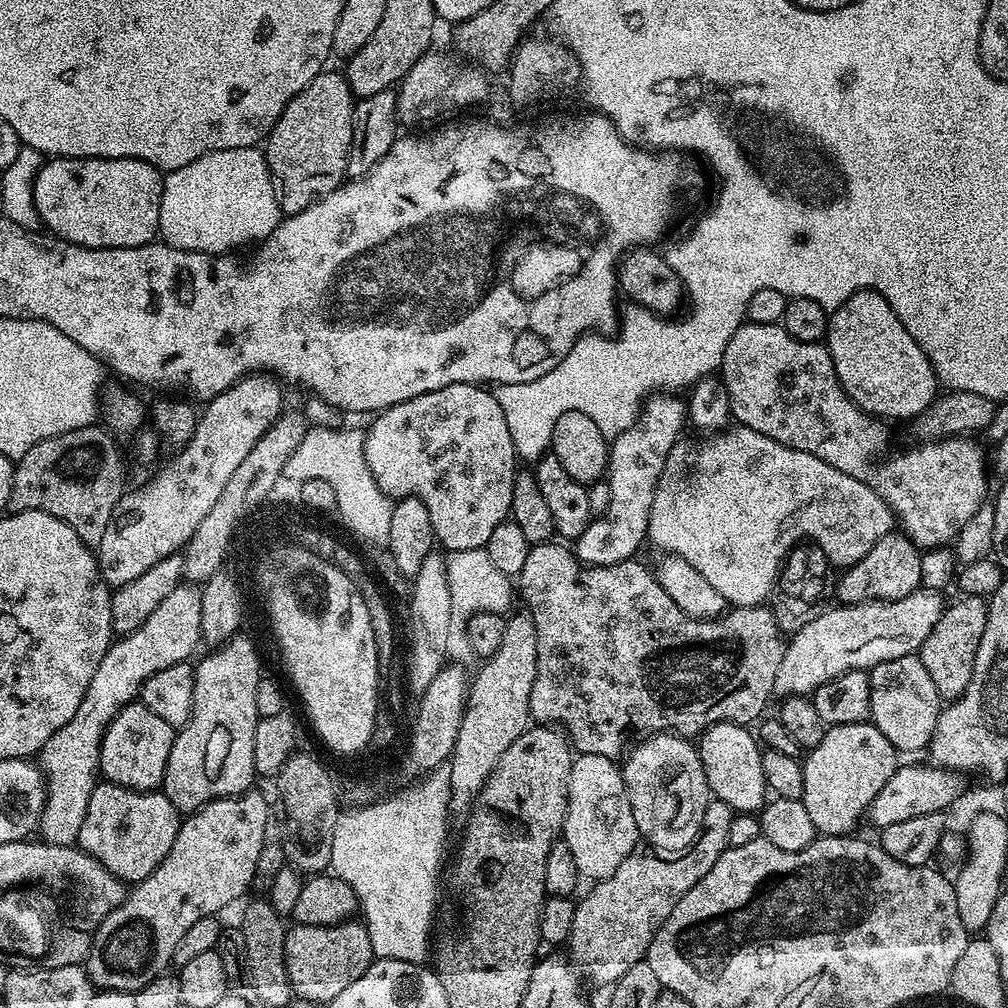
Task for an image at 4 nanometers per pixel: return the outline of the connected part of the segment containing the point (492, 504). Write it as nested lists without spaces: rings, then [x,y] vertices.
[[[451,384],[442,386],[442,390],[434,390],[426,394],[418,394],[418,398],[410,398],[406,402],[392,404],[383,412],[375,413],[372,425],[367,426],[364,433],[366,464],[370,468],[370,474],[378,482],[390,498],[400,499],[402,497],[416,496],[430,515],[433,537],[448,552],[461,552],[462,550],[478,549],[485,547],[486,542],[492,536],[492,531],[498,524],[507,521],[511,513],[513,502],[513,482],[516,480],[518,471],[518,455],[514,442],[510,438],[510,426],[506,426],[506,414],[502,414],[502,406],[498,406],[495,395],[487,387],[479,384]]]

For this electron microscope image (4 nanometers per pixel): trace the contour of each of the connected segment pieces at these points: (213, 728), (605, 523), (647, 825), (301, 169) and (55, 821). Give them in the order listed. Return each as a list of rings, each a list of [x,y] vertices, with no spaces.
[[[237,634],[219,645],[201,664],[195,665],[192,717],[176,732],[162,791],[181,814],[191,814],[211,800],[241,796],[257,779],[254,766],[254,730],[257,715],[254,694],[258,694],[260,656],[256,644],[245,634]]]
[[[675,395],[650,396],[635,425],[616,436],[609,445],[606,483],[610,486],[610,506],[603,516],[595,517],[574,542],[577,560],[589,568],[614,566],[623,560],[631,560],[637,555],[640,543],[645,543],[658,478],[688,420],[687,403],[672,396]]]
[[[657,734],[641,739],[627,753],[622,771],[641,837],[661,853],[679,854],[693,844],[704,826],[710,799],[706,770],[700,761],[697,745],[691,739],[675,734]]]
[[[325,70],[317,74],[306,87],[282,110],[278,122],[268,132],[262,151],[268,159],[268,169],[280,195],[280,210],[284,216],[293,216],[306,210],[326,194],[330,194],[346,180],[346,162],[352,145],[352,119],[356,100],[348,86],[348,77],[343,71]]]
[[[181,583],[179,588],[173,590],[170,598],[138,626],[138,630],[121,635],[113,639],[112,645],[108,647],[108,652],[102,658],[98,670],[94,670],[94,678],[90,678],[90,686],[82,698],[82,706],[46,742],[46,746],[38,753],[38,764],[44,774],[44,779],[48,785],[48,796],[44,799],[44,812],[40,816],[39,835],[49,844],[70,844],[75,845],[80,839],[82,822],[86,818],[86,806],[90,802],[90,794],[95,790],[98,783],[98,769],[100,766],[100,739],[104,737],[104,731],[110,726],[110,722],[115,718],[125,706],[133,703],[139,697],[140,688],[158,670],[166,670],[166,666],[174,666],[191,661],[192,651],[196,647],[201,647],[202,641],[200,631],[202,630],[202,598],[201,589],[191,583]]]

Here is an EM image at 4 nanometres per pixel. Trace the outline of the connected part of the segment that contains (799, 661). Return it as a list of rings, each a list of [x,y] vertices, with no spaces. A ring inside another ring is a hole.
[[[917,590],[901,600],[835,606],[813,620],[805,619],[787,641],[782,666],[774,680],[775,695],[808,696],[818,686],[847,672],[871,670],[882,662],[919,653],[946,609],[946,600],[940,596],[943,595],[936,590]]]

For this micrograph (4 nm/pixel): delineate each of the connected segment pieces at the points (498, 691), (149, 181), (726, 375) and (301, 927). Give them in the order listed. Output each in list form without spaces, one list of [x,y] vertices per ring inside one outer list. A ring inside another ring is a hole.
[[[513,611],[507,617],[502,646],[498,646],[496,653],[479,665],[480,673],[471,677],[467,689],[464,717],[448,768],[452,787],[450,808],[453,813],[467,813],[475,805],[476,797],[484,789],[497,762],[506,754],[510,742],[523,734],[530,724],[528,707],[530,690],[536,677],[538,646],[531,615],[527,611],[519,611]]]
[[[58,156],[41,163],[32,189],[41,225],[61,240],[87,248],[133,248],[157,239],[164,182],[160,169],[152,164],[130,158],[108,160],[104,156]]]
[[[745,322],[741,324],[740,329],[734,334],[734,338],[730,338],[730,342],[726,346],[724,357],[718,369],[718,376],[724,381],[724,388],[728,392],[728,411],[731,419],[737,425],[754,430],[758,434],[766,434],[766,438],[774,438],[774,442],[778,442],[782,446],[790,446],[794,450],[814,454],[814,458],[822,458],[822,462],[842,470],[842,474],[850,474],[850,478],[858,478],[858,482],[870,486],[892,508],[893,517],[898,521],[899,531],[921,550],[951,545],[962,530],[962,526],[966,526],[966,522],[970,522],[970,518],[974,518],[974,514],[978,514],[978,510],[985,507],[984,495],[988,492],[988,468],[984,465],[983,450],[972,441],[975,439],[968,436],[949,436],[947,440],[930,440],[916,446],[920,448],[908,448],[905,452],[900,452],[897,456],[892,456],[889,460],[884,460],[879,464],[880,455],[888,448],[889,425],[870,413],[864,412],[845,394],[844,388],[840,385],[838,374],[834,370],[834,362],[823,343],[798,342],[798,338],[790,338],[790,334],[786,334],[783,323],[753,324]]]
[[[356,918],[326,926],[293,923],[284,934],[284,961],[292,991],[299,999],[309,1000],[318,1006],[326,1006],[338,998],[350,982],[358,982],[373,959],[368,928]]]

